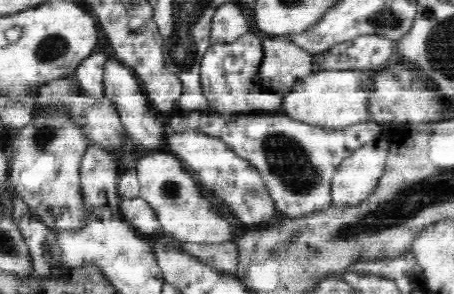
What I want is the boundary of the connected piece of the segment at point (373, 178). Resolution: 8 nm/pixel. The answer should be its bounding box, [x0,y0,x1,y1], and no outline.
[332,140,390,208]

